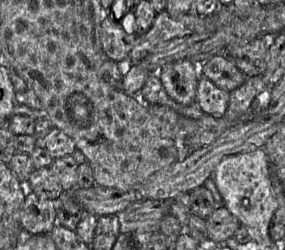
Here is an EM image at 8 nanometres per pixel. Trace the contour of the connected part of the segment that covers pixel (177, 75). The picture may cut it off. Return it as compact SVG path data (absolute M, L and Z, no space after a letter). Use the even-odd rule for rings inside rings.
M189 59L162 65L158 77L168 96L181 105L195 103L200 68Z

